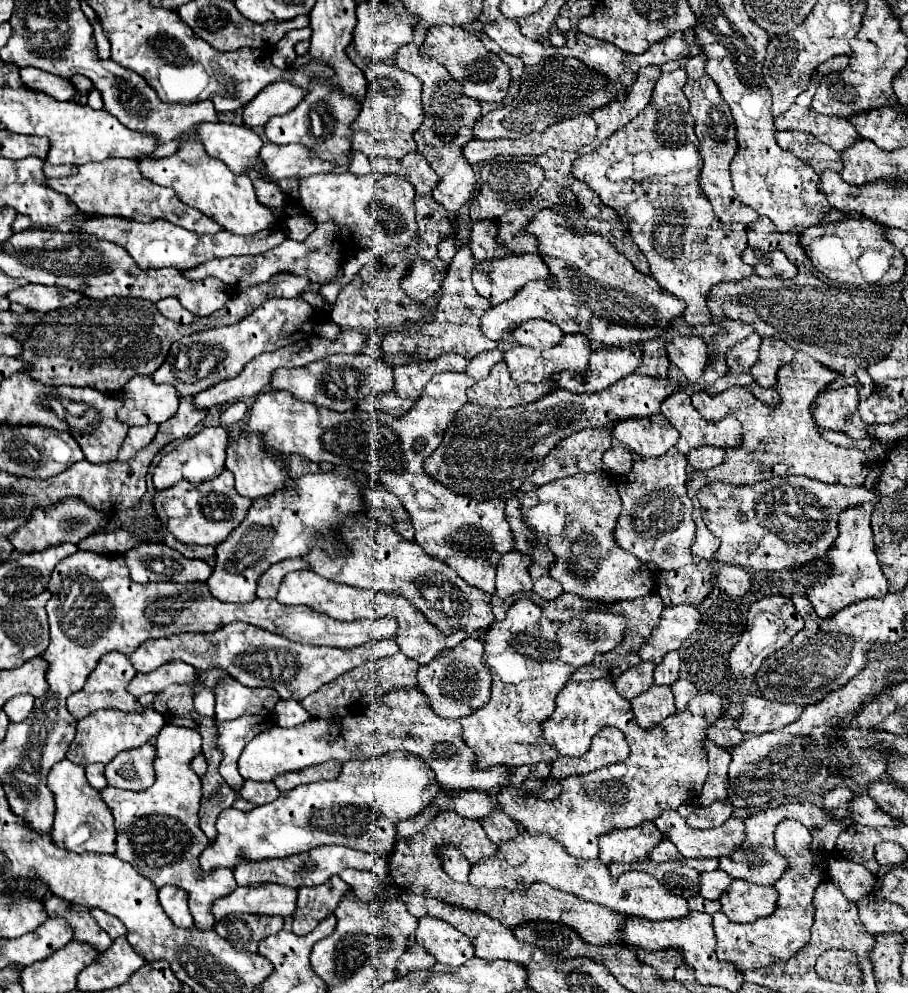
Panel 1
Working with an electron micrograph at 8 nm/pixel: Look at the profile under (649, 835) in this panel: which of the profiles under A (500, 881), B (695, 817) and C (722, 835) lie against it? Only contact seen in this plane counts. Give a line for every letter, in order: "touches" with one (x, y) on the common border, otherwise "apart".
A: touches (603, 861)
B: apart
C: touches (658, 828)

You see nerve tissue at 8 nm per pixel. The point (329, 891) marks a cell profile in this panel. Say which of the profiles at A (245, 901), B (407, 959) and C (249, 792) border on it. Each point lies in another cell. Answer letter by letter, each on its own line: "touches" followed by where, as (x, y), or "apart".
A: touches (295, 906)
B: apart
C: apart

